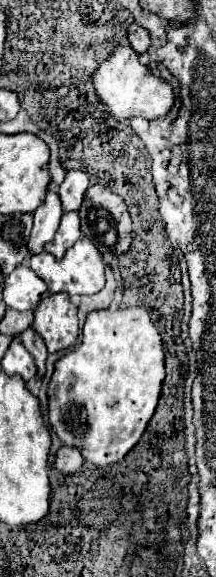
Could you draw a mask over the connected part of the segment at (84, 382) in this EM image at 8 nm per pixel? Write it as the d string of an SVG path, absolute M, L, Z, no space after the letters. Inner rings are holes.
M141 306L93 310L83 326L81 346L55 364L51 380L57 390L49 402L49 424L59 440L77 446L95 466L121 462L143 436L165 380L163 342L149 312Z

